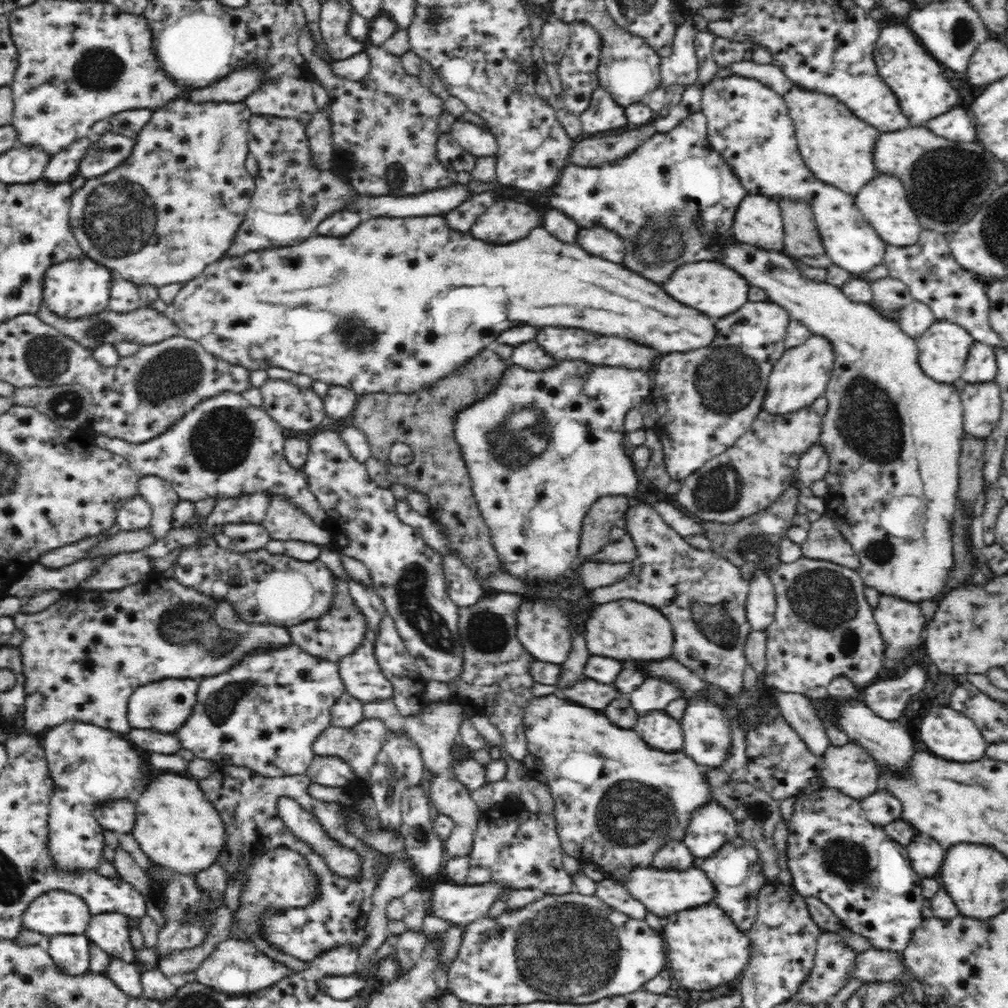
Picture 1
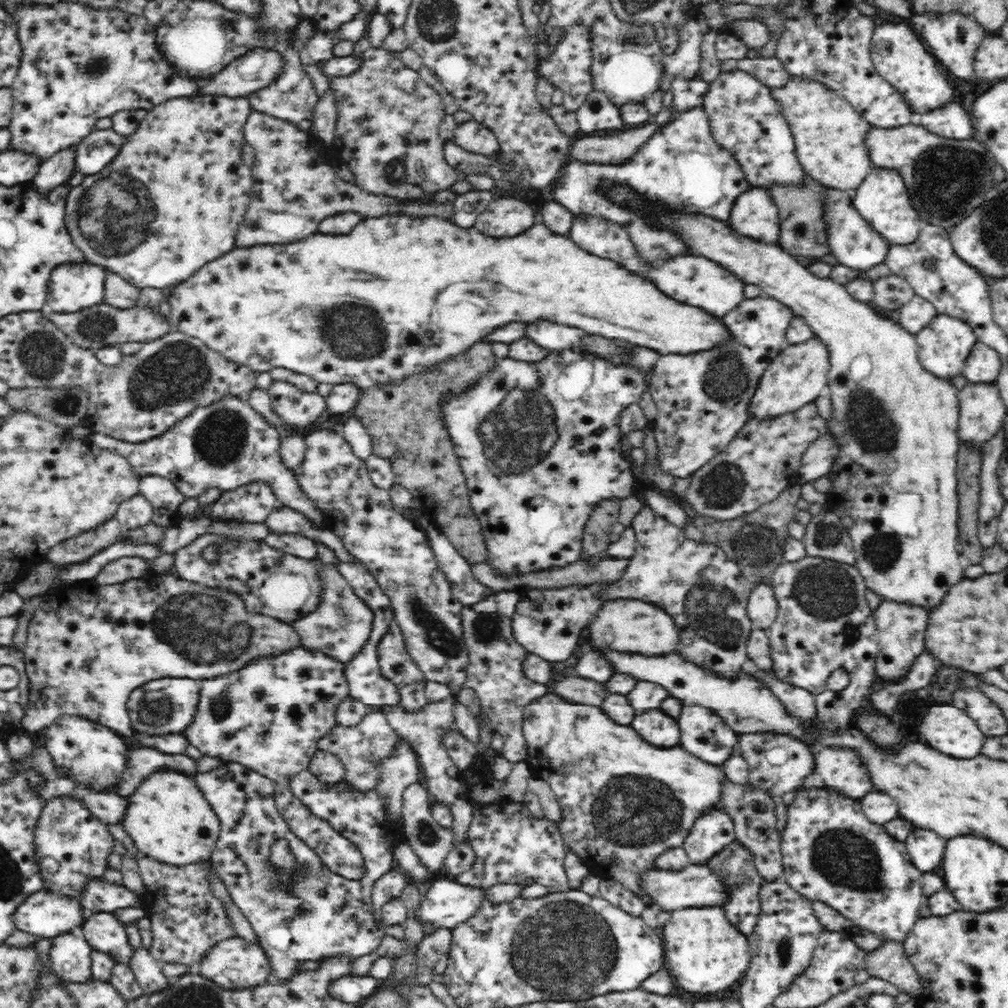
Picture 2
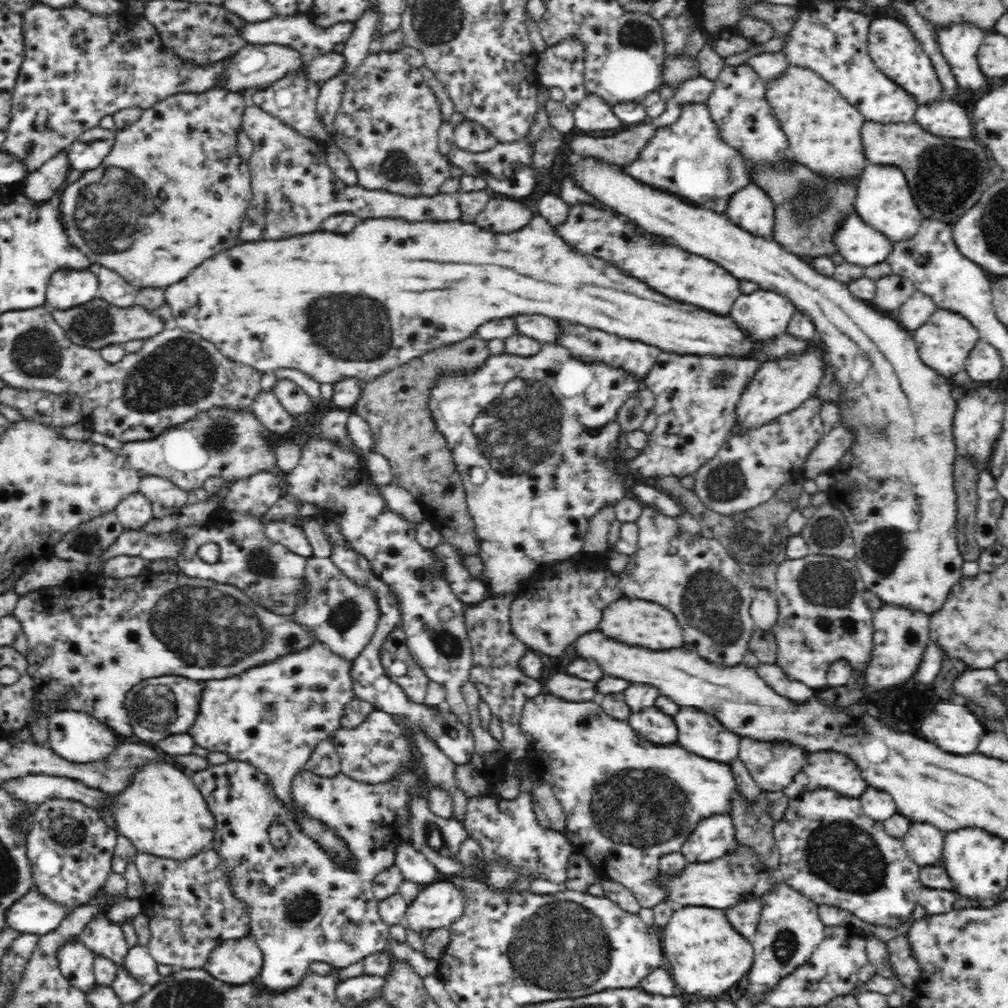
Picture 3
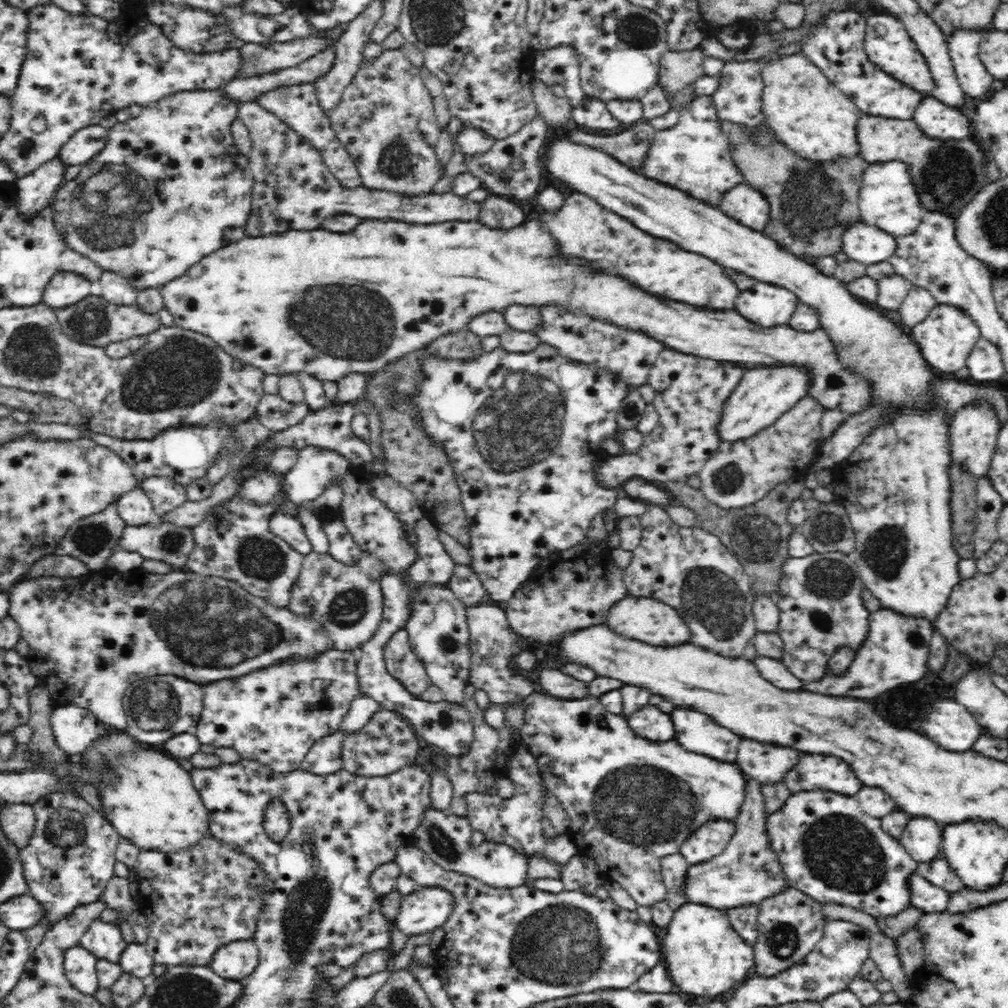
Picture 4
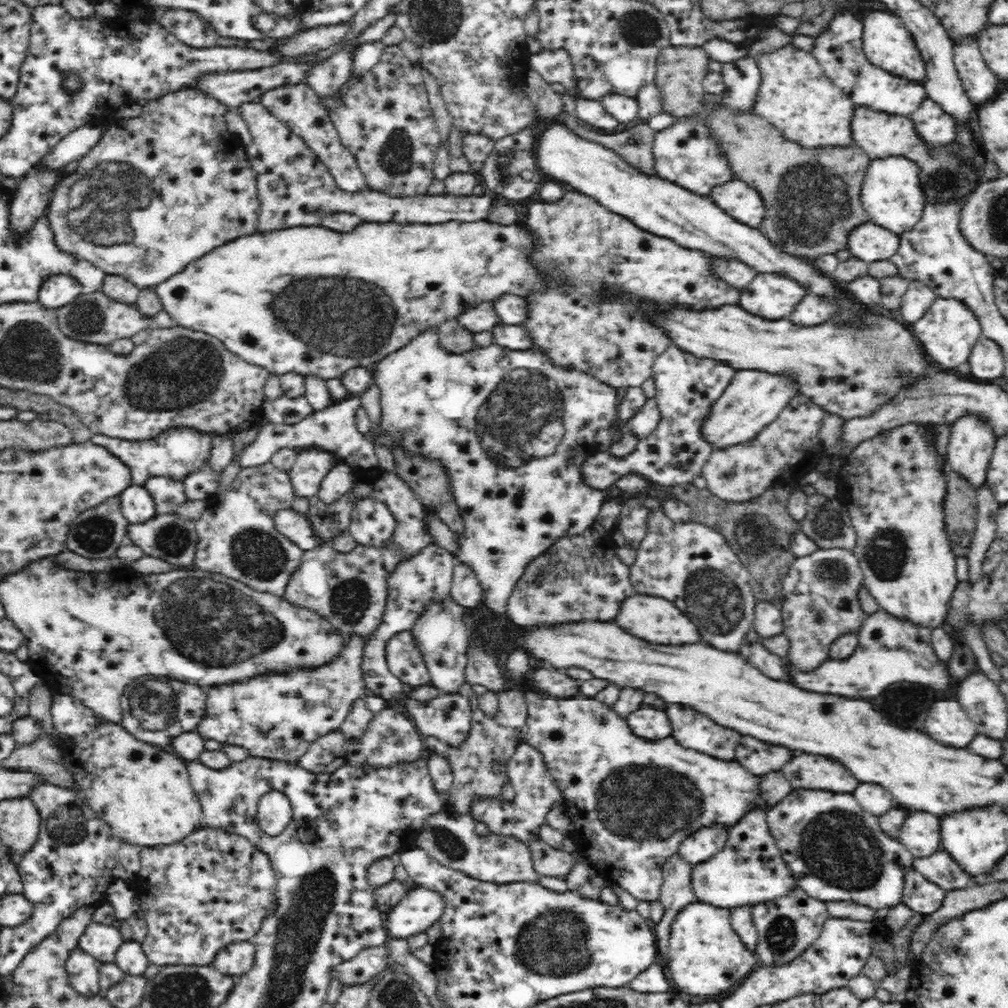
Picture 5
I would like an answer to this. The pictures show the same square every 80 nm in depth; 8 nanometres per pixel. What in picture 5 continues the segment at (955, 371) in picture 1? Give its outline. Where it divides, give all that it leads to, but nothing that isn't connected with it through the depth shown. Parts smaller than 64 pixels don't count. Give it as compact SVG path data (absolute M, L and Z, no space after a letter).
M936 297L926 314L911 326L914 326L914 334L922 341L926 352L930 353L930 359L944 368L956 368L964 363L981 335L981 324L973 310L956 297Z

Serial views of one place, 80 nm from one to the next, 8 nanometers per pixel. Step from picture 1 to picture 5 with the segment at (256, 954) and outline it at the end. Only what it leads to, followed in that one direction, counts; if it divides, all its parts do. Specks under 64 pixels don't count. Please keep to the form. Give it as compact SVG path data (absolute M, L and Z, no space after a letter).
M251 940L229 944L218 952L212 965L218 969L218 972L237 978L252 968L255 949Z

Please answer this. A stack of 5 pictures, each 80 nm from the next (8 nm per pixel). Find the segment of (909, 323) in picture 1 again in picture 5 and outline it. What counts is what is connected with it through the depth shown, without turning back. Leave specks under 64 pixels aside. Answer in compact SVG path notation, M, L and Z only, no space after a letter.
M910 279L900 306L902 318L906 322L916 322L926 314L926 309L930 308L935 298L936 293L928 285L920 280Z

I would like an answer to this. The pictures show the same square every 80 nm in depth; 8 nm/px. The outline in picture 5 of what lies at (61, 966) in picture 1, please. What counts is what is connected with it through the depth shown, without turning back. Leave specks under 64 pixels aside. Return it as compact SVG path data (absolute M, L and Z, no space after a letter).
M78 948L70 952L65 969L69 974L69 983L81 996L97 996L103 993L100 986L99 962Z

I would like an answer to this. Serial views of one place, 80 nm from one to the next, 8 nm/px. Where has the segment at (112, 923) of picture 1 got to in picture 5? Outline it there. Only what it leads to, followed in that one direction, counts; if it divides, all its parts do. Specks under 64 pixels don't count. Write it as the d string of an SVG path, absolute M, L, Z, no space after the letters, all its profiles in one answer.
M91 922L78 939L77 948L99 963L112 963L116 949L124 942L118 928Z

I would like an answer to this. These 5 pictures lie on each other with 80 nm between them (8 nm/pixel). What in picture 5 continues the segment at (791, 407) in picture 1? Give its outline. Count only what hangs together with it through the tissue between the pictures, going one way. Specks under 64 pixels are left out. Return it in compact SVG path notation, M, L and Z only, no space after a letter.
M735 370L722 394L711 402L710 408L703 416L699 436L713 450L722 450L752 440L798 393L794 384L787 376L770 376L764 371Z

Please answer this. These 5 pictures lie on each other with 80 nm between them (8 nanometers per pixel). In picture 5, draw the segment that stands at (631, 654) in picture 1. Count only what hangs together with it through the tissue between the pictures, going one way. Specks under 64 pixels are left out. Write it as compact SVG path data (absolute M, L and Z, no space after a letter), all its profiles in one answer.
M637 594L626 598L625 602L626 604L622 604L622 614L616 620L618 620L618 624L622 624L622 628L626 628L628 632L634 632L634 636L642 636L644 640L650 640L652 644L702 642L702 634L700 634L698 626L666 597Z

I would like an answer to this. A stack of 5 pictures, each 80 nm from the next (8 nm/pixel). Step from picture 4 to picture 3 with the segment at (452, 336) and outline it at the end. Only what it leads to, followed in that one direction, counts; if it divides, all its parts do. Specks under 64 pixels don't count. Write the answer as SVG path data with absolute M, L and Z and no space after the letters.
M474 334L462 340L442 343L364 383L362 396L352 406L355 413L370 423L375 439L373 447L375 452L388 459L393 482L410 491L421 508L432 513L426 519L441 533L446 544L469 556L478 556L480 542L476 539L474 523L471 523L468 515L465 490L455 470L455 462L451 459L443 436L433 427L427 408L427 390L440 369L471 371L482 364L488 355L490 352L486 348L486 341Z

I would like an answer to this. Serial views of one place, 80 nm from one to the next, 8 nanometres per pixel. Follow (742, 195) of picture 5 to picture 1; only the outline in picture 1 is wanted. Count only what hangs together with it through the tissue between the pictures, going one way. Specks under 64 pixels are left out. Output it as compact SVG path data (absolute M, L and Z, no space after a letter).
M762 193L742 197L735 208L730 231L740 241L782 251L783 218L776 199Z

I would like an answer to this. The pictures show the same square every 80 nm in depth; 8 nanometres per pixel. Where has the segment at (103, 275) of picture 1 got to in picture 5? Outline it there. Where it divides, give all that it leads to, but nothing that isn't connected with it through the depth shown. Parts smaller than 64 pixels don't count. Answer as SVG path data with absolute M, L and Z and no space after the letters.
M66 274L49 276L42 281L38 289L37 302L44 309L58 309L65 304L70 304L75 296L84 292L84 288L79 286L75 279Z

